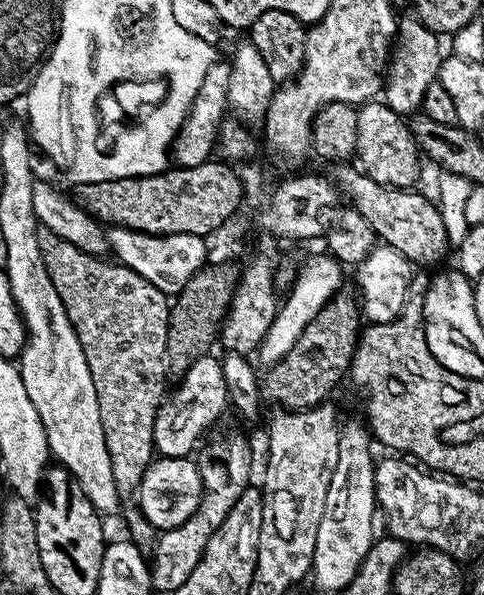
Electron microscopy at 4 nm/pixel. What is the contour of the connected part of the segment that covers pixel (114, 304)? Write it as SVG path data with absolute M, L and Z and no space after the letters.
M42 226L38 230L38 246L49 278L61 297L62 305L65 306L70 324L74 327L85 352L85 360L89 364L97 393L102 433L105 434L114 486L117 488L119 516L125 522L128 532L126 535L131 544L136 545L141 554L149 558L155 553L159 532L141 510L140 482L155 458L154 424L158 410L167 396L165 388L166 381L169 380L167 330L170 299L149 280L122 263L85 253Z

